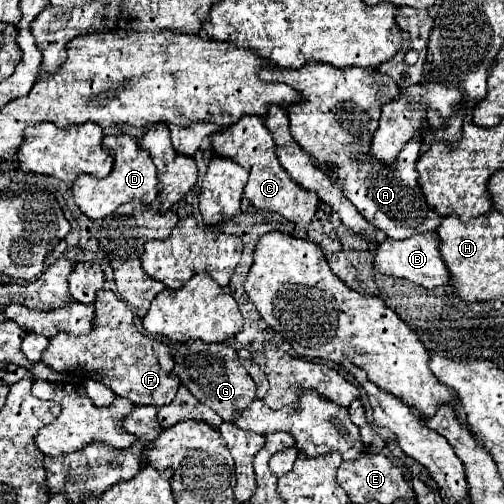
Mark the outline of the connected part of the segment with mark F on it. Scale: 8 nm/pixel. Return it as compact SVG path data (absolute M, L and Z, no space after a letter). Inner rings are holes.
M98 292L94 306L94 330L86 336L56 334L54 338L50 338L50 344L42 354L42 362L54 372L70 374L80 380L92 380L94 376L116 396L124 396L134 404L170 404L180 386L180 380L174 374L174 358L170 354L170 348L160 340L156 342L154 338L140 334L132 322L134 314L114 292Z

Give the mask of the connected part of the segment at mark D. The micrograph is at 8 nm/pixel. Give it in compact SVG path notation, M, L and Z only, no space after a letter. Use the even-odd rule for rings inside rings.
M118 134L118 136L104 136L102 140L102 148L114 156L114 168L110 172L108 178L94 178L94 176L78 176L78 180L72 186L72 194L76 204L80 206L80 210L92 218L106 218L108 214L112 214L118 206L139 200L144 203L151 203L158 196L158 180L156 180L156 166L150 160L150 154L144 152L138 142L126 134Z

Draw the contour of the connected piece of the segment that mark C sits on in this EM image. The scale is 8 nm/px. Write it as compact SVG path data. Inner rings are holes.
M242 116L236 124L224 128L222 132L212 134L210 146L214 154L220 154L222 158L230 158L250 172L248 184L244 188L244 196L250 200L254 208L276 212L294 224L310 224L314 220L320 202L316 192L308 192L290 180L290 176L286 174L286 170L280 166L276 158L274 140L260 116Z

